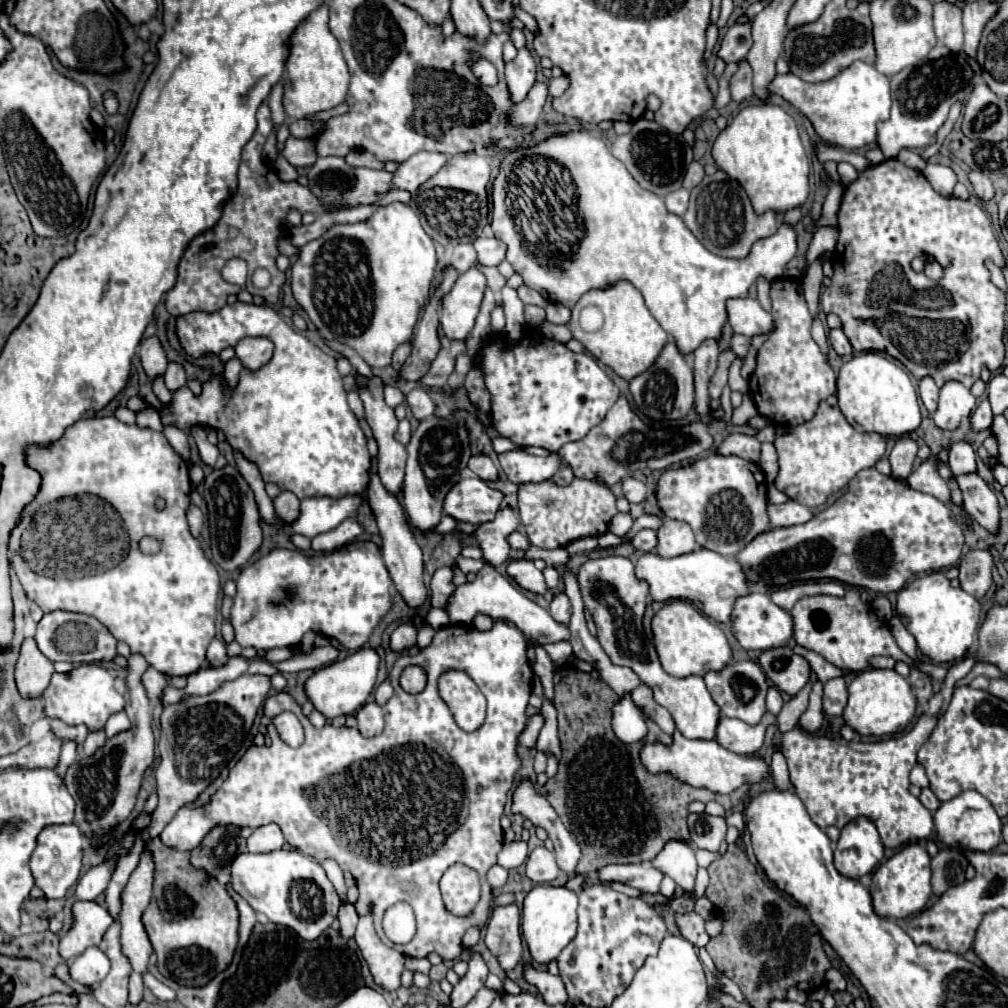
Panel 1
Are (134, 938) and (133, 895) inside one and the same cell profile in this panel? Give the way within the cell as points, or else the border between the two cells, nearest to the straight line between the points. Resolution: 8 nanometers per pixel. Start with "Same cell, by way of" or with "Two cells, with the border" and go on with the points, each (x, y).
Same cell, by way of (133, 917)

